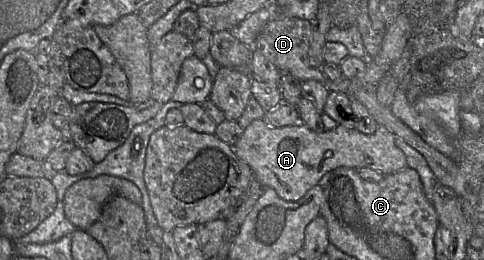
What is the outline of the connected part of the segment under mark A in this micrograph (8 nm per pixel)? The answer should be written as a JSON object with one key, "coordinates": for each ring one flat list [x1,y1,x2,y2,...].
{"coordinates":[[256,119,243,129,240,139,232,147,264,188,272,188,281,199,295,202,317,185,323,175,340,166,370,168,383,175,404,169,407,167,405,154,394,141,395,135,384,126,378,126,373,134,339,124,333,130,316,132,303,123,276,128,263,119]]}

